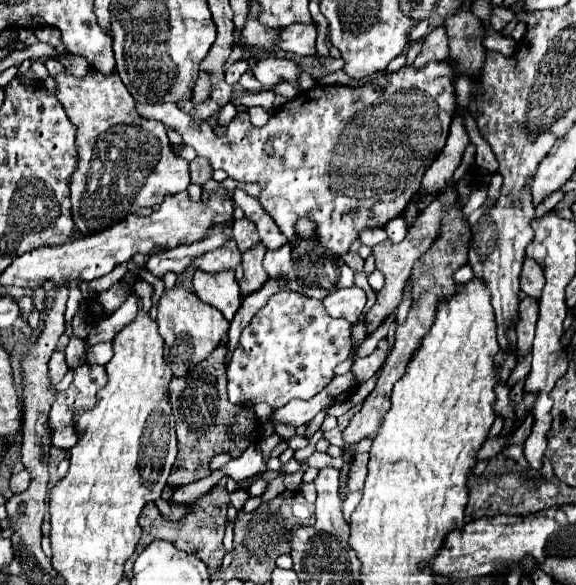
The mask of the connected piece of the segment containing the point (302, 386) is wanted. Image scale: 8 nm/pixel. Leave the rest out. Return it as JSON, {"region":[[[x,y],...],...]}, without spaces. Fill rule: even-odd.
{"region":[[[286,290],[276,292],[266,302],[266,306],[262,306],[258,314],[254,314],[252,322],[240,334],[238,346],[234,348],[226,370],[228,400],[240,406],[254,406],[266,402],[272,408],[282,408],[292,398],[308,400],[330,384],[330,380],[334,378],[334,368],[350,356],[350,350],[350,322],[328,318],[328,314],[320,310],[320,300]]]}

